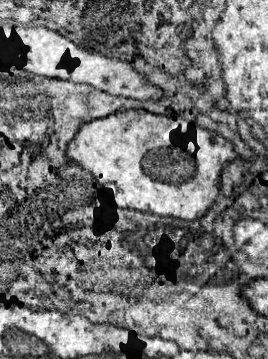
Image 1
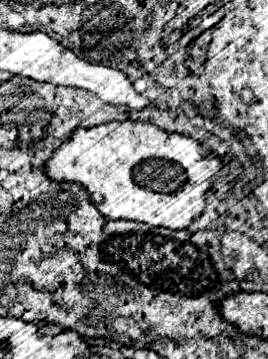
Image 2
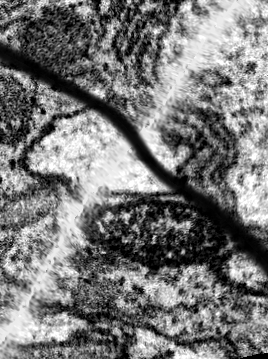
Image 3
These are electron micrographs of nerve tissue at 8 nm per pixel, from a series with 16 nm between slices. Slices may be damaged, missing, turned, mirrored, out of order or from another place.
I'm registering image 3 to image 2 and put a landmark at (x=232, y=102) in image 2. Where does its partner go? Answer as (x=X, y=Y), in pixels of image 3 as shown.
(x=195, y=87)

